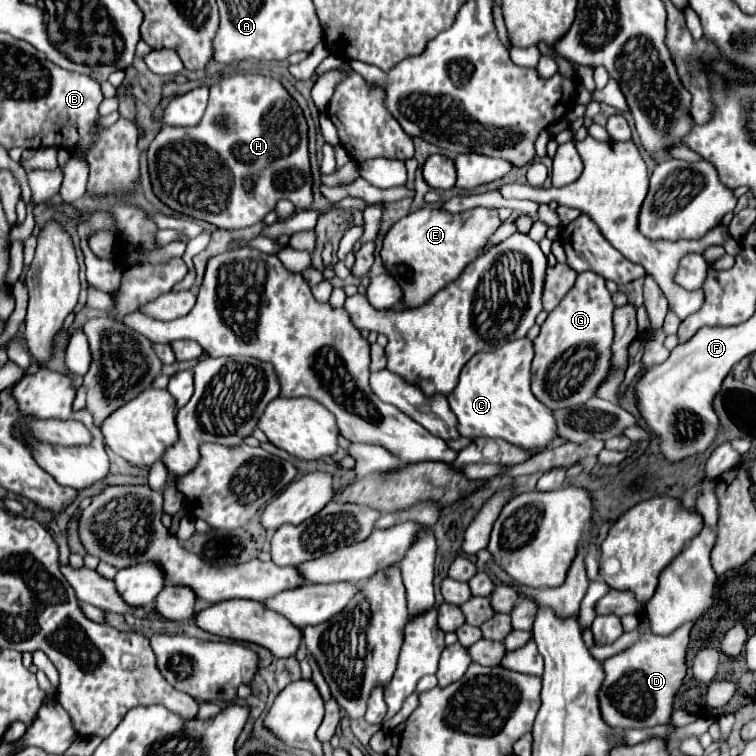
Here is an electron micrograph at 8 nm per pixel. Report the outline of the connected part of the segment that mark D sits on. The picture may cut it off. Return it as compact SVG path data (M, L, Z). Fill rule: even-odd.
M644 614L638 630L640 638L620 654L602 662L604 682L600 686L602 718L612 728L652 728L670 724L672 704L686 676L686 648L694 622L686 622L668 636L648 634L648 616Z

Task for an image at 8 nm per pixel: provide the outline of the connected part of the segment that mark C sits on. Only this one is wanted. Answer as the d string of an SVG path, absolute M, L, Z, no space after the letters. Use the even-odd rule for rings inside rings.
M520 338L504 344L494 352L474 354L460 372L458 386L448 394L450 410L458 420L460 436L502 438L528 452L544 450L556 434L554 412L548 410L530 392L530 362L534 358L532 340Z

